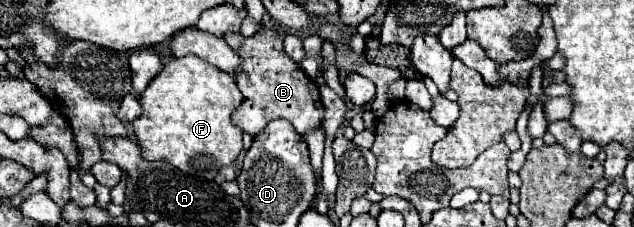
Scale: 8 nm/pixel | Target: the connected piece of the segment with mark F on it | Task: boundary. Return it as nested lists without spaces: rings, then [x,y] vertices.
[[[186,55],[172,59],[164,65],[164,69],[148,83],[148,87],[140,93],[140,105],[144,113],[132,123],[134,133],[138,137],[138,145],[142,147],[142,157],[146,161],[168,161],[176,169],[196,175],[202,179],[214,179],[220,167],[232,165],[234,159],[242,151],[242,129],[230,121],[232,111],[242,103],[240,89],[232,75],[222,73],[214,65],[206,63],[200,57]]]

